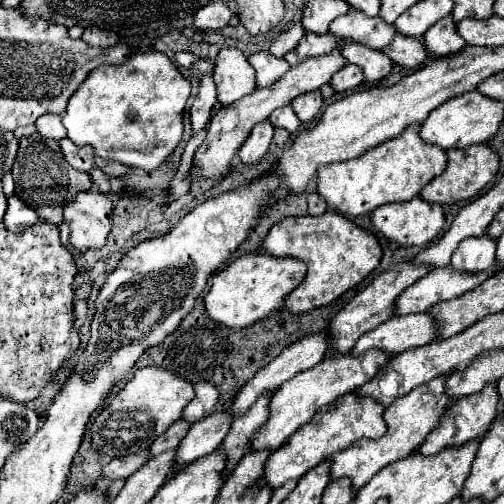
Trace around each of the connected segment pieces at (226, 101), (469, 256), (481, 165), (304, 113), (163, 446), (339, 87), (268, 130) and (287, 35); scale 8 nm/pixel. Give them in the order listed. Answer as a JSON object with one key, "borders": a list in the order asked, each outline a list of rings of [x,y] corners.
{"borders":[[[[220,49],[212,77],[218,87],[218,103],[222,105],[232,105],[256,89],[252,65],[240,49]]],[[[488,235],[466,239],[458,245],[452,255],[450,267],[460,273],[482,273],[494,265],[494,249],[496,239],[488,239]]],[[[474,145],[474,147],[468,147],[466,151],[446,151],[446,155],[448,155],[446,169],[436,179],[432,179],[432,183],[428,183],[428,187],[424,187],[424,191],[420,191],[420,197],[428,203],[452,205],[458,201],[472,199],[496,177],[498,169],[500,169],[498,155],[494,151],[490,151],[486,145]]],[[[310,91],[310,93],[304,93],[304,95],[298,95],[296,99],[292,99],[290,107],[294,109],[294,113],[298,115],[298,119],[308,125],[316,119],[320,107],[322,107],[322,95],[320,91]]],[[[182,419],[176,421],[176,423],[172,423],[172,427],[168,427],[168,431],[166,431],[164,435],[160,435],[160,439],[156,439],[156,441],[152,443],[152,447],[150,447],[150,455],[148,455],[148,461],[154,459],[156,455],[168,451],[168,449],[174,449],[176,443],[180,443],[180,439],[188,433],[188,427],[190,427],[190,425],[184,423]]],[[[344,65],[340,71],[336,71],[330,79],[330,85],[334,89],[334,93],[346,93],[354,87],[358,87],[362,83],[364,75],[360,71],[360,67],[356,65]]],[[[268,121],[258,123],[258,125],[252,129],[248,141],[246,141],[246,143],[240,147],[240,151],[238,151],[240,161],[242,161],[244,165],[254,165],[254,163],[258,163],[258,161],[264,157],[264,153],[268,151],[268,147],[270,147],[272,133],[274,133],[274,127],[268,125]]],[[[300,23],[292,25],[288,31],[280,33],[280,37],[272,43],[272,47],[270,47],[270,55],[282,59],[288,51],[296,49],[296,45],[298,45],[298,41],[300,41],[302,37],[304,37],[304,29],[300,27]]]]}

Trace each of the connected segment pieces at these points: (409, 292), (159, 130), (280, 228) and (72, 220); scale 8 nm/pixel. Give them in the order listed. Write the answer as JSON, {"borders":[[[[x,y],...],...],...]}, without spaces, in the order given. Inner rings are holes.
{"borders":[[[[496,265],[492,267],[492,271],[488,271],[488,275],[476,275],[476,279],[468,279],[466,275],[452,275],[452,271],[448,271],[448,267],[444,267],[444,271],[434,271],[434,273],[428,273],[426,277],[418,279],[414,285],[410,285],[408,289],[404,289],[398,299],[394,301],[394,309],[392,309],[392,315],[398,317],[398,315],[408,315],[408,313],[424,313],[426,309],[430,309],[432,305],[436,303],[442,303],[442,301],[450,301],[450,299],[456,299],[460,295],[464,295],[466,291],[478,287],[480,281],[484,281],[486,277],[490,277],[492,273],[496,273]]],[[[136,51],[124,65],[100,65],[70,97],[62,123],[76,145],[92,145],[102,159],[152,171],[160,167],[182,139],[182,115],[190,81],[158,51]]],[[[326,211],[320,217],[284,217],[268,231],[262,249],[272,257],[294,257],[306,263],[306,277],[284,299],[284,307],[292,315],[308,313],[336,301],[348,289],[364,281],[378,267],[382,257],[378,239],[372,233],[332,211]]],[[[82,191],[64,207],[64,223],[70,227],[70,245],[86,251],[102,247],[112,227],[112,201],[98,191]]]]}

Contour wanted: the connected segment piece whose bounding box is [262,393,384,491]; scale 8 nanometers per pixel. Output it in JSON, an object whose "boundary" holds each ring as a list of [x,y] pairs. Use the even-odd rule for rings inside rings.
{"boundary":[[[346,393],[340,399],[336,399],[334,405],[322,407],[316,411],[316,415],[302,425],[298,431],[294,431],[286,443],[276,449],[276,453],[270,453],[266,465],[264,465],[264,477],[262,481],[272,489],[280,489],[290,479],[300,479],[306,471],[316,467],[318,463],[330,459],[330,455],[348,449],[354,441],[368,437],[378,439],[384,435],[384,419],[382,419],[384,407],[378,407],[374,399],[358,399],[354,393]]]}

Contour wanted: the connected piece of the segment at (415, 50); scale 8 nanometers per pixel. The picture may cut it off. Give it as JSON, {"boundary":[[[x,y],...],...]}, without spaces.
{"boundary":[[[396,35],[396,39],[392,39],[392,43],[382,49],[382,53],[386,57],[390,57],[392,63],[396,63],[404,69],[416,69],[428,59],[428,53],[424,51],[422,41],[402,39],[402,35]]]}

